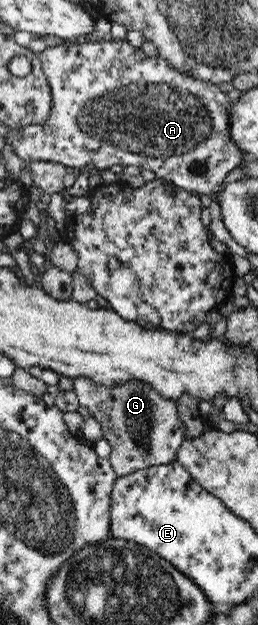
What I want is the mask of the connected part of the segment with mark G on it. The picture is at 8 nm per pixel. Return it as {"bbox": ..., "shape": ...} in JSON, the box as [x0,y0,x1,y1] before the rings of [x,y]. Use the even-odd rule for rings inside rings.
{"bbox":[72,377,186,478],"shape":[[[89,377],[72,379],[78,405],[89,410],[103,430],[102,439],[112,448],[108,460],[117,478],[132,475],[135,470],[167,465],[176,459],[176,452],[186,440],[186,426],[178,415],[178,402],[169,400],[147,382],[129,381],[107,386]]]}

